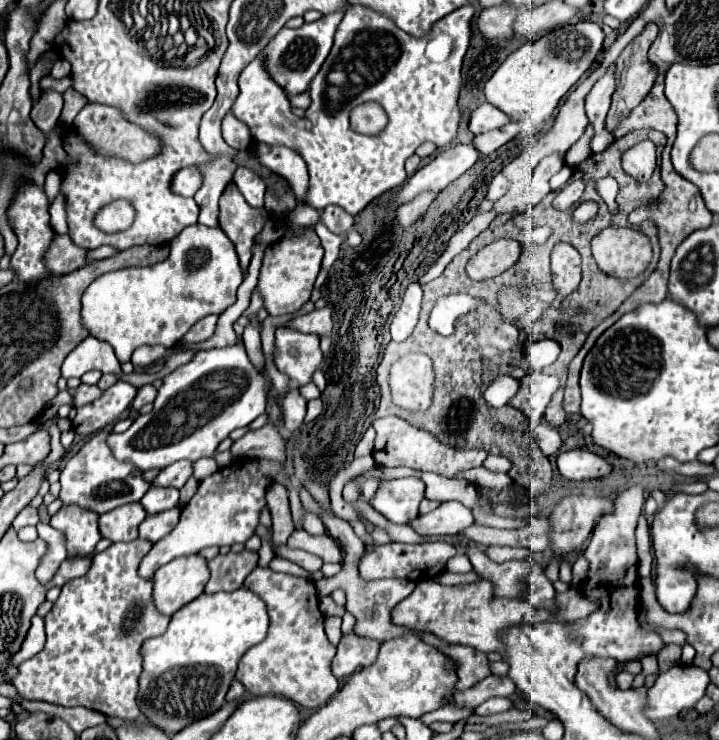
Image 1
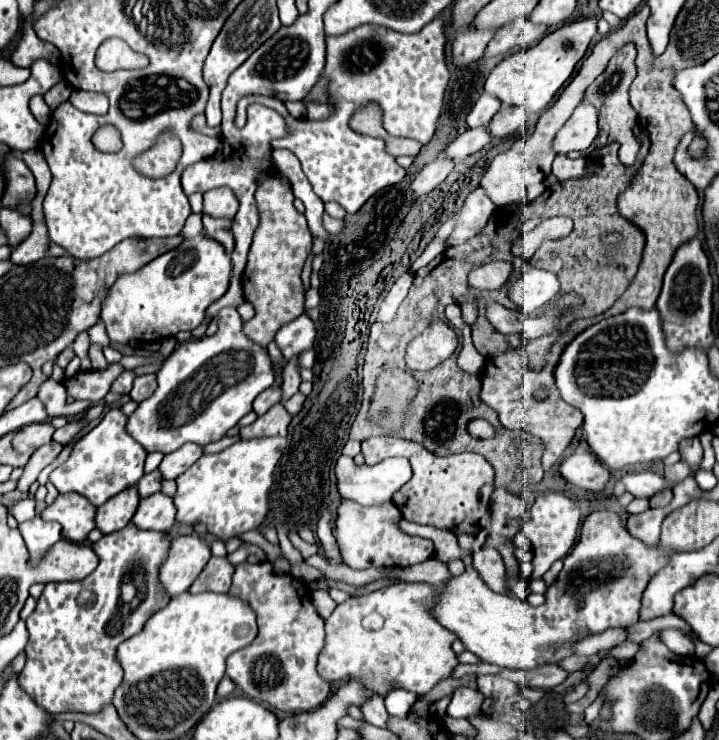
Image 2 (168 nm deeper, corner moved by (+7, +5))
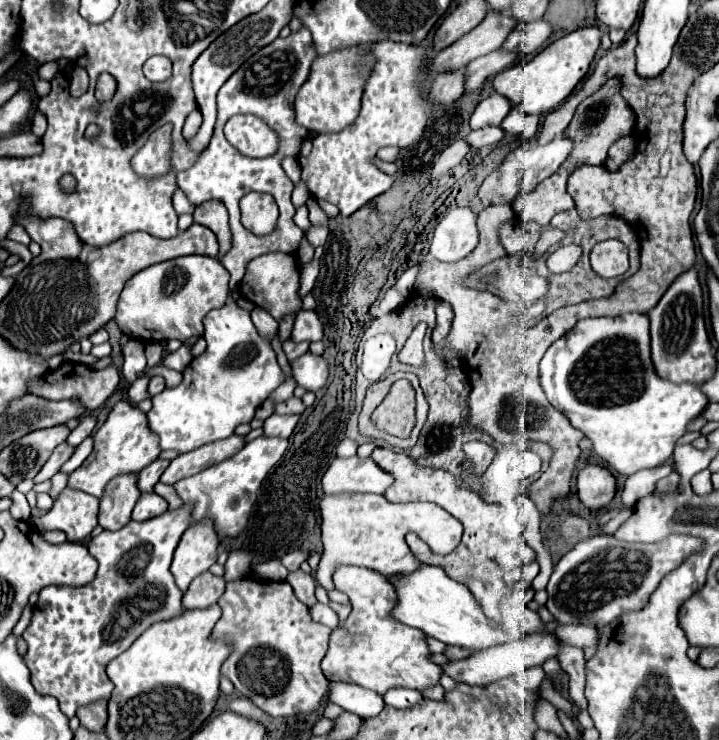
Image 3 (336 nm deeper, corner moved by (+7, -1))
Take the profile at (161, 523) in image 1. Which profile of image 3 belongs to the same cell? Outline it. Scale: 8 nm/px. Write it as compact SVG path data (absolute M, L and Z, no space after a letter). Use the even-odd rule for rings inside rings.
M155 492L151 494L143 494L139 498L139 502L133 508L133 520L143 522L143 520L151 520L155 516L161 516L163 512L167 512L167 502L165 498L157 496Z

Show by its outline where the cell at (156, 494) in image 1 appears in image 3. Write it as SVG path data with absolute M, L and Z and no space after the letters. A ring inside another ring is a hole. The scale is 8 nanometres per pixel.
M155 460L147 468L143 468L143 472L139 472L139 478L137 478L137 488L141 492L153 492L153 486L159 482L167 466L169 466L169 460Z

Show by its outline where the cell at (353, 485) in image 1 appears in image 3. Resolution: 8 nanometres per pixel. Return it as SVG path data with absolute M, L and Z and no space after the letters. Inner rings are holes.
M341 566L333 574L333 584L337 590L349 596L353 610L343 626L333 628L329 650L321 660L321 670L329 682L357 684L377 692L379 696L391 688L411 688L423 692L439 684L443 670L439 664L431 662L427 634L419 632L417 628L399 624L399 620L393 618L397 592L385 576L371 572L369 568Z

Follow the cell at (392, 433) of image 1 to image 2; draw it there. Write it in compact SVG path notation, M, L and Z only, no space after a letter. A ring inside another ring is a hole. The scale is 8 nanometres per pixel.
M375 436L365 440L363 444L365 462L373 464L375 460L385 460L391 456L405 456L411 462L413 478L393 496L393 504L401 510L401 516L415 524L435 526L439 530L453 532L455 536L463 532L459 518L469 518L469 526L477 526L479 520L479 490L489 484L495 476L491 464L473 452L453 454L449 458L437 458L423 446L403 438L391 436Z

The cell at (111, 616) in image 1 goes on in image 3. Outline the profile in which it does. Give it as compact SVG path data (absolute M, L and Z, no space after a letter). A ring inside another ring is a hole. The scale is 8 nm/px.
M181 506L175 512L165 512L157 518L135 522L131 520L123 530L109 532L103 530L89 542L91 556L99 562L99 570L93 582L81 588L65 588L65 586L47 586L39 592L39 600L33 608L33 618L29 628L23 632L23 640L27 642L25 664L31 670L31 684L39 694L47 694L59 700L61 712L67 718L73 718L77 708L93 704L95 700L109 700L113 684L105 674L107 664L117 658L125 648L129 648L137 636L151 626L153 622L173 618L183 612L181 598L183 592L177 588L169 564L173 560L173 552L183 536L185 528L191 524L191 508ZM121 610L137 610L137 618L129 612Z

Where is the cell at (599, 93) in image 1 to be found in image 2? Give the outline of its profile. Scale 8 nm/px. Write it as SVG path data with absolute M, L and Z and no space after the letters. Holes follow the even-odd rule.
M581 102L581 106L575 108L573 116L565 122L565 126L555 134L553 138L553 150L555 154L567 154L573 150L585 152L593 140L597 138L597 114L587 106L587 102Z

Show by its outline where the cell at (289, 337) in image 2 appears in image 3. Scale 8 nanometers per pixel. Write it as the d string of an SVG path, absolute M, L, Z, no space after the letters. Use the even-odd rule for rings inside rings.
M301 310L295 316L295 326L293 326L291 340L293 342L303 342L303 340L317 342L321 338L323 338L323 324L317 318L317 314L311 312L311 310Z

